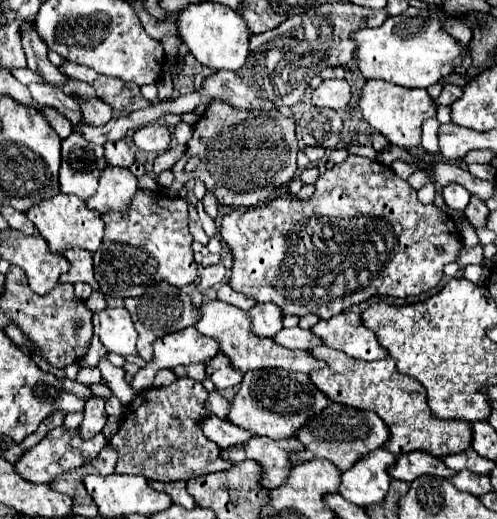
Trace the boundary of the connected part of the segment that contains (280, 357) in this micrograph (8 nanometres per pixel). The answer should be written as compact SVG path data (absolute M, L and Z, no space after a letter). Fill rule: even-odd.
M210 300L196 306L196 310L200 312L200 320L194 324L196 330L200 330L200 334L204 336L214 338L220 344L220 352L226 354L232 366L242 374L248 370L260 370L260 368L282 368L282 370L310 374L312 370L324 368L324 362L312 358L306 350L288 350L278 346L272 338L260 338L252 334L248 312L242 312L240 308L232 308L230 304L224 304L220 300Z

